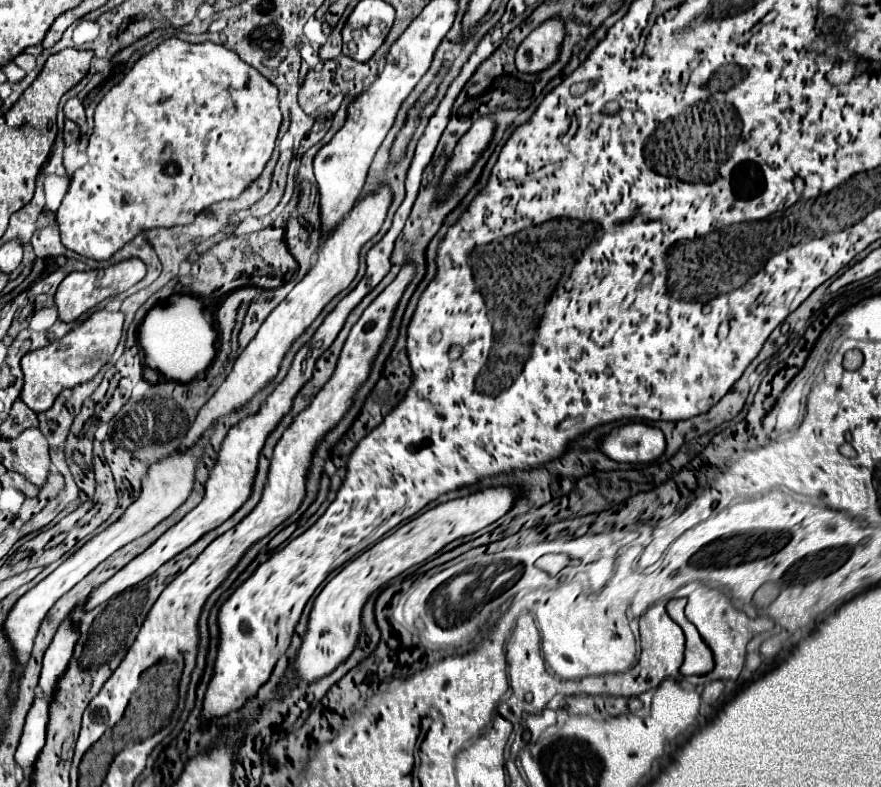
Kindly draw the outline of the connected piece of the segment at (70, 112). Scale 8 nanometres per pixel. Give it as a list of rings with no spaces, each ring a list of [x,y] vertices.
[[[71,98],[67,104],[65,104],[65,116],[73,122],[77,122],[79,126],[85,124],[85,110],[83,110],[83,104],[79,102],[79,98]]]

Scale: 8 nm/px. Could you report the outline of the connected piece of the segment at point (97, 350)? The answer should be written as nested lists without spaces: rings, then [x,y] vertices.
[[[97,310],[81,326],[73,328],[61,340],[51,342],[39,350],[33,350],[21,358],[21,370],[25,374],[25,384],[21,390],[21,400],[35,412],[45,412],[53,406],[55,398],[65,388],[75,388],[91,380],[103,364],[109,362],[115,352],[123,330],[123,314]]]

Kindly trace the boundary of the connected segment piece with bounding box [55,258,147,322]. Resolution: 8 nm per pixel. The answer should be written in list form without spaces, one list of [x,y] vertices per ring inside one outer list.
[[[129,258],[129,260],[123,260],[123,262],[113,264],[113,266],[107,266],[107,268],[69,274],[69,276],[61,282],[61,286],[57,288],[57,294],[55,294],[55,306],[57,306],[57,310],[59,310],[59,318],[61,318],[63,322],[73,322],[73,320],[77,320],[83,312],[87,312],[89,308],[97,306],[101,300],[111,298],[111,296],[117,296],[117,294],[129,290],[131,286],[135,286],[145,274],[147,274],[147,268],[145,268],[145,264],[141,262],[141,258]]]

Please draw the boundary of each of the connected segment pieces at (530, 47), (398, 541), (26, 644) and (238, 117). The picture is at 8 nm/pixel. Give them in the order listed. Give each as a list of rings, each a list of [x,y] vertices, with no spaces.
[[[559,18],[541,24],[533,30],[515,52],[515,66],[519,72],[541,72],[555,62],[563,42],[563,22]]]
[[[487,488],[477,494],[469,494],[459,500],[439,504],[415,520],[403,524],[393,534],[379,540],[375,546],[365,550],[353,562],[349,562],[317,596],[309,614],[309,626],[303,636],[303,644],[295,658],[295,676],[309,682],[323,678],[329,670],[337,668],[357,644],[357,630],[361,630],[361,610],[367,598],[385,582],[399,576],[407,568],[431,558],[445,544],[469,536],[503,514],[509,512],[517,498],[517,490],[511,488]]]
[[[209,426],[209,430],[205,430],[205,434],[189,448],[189,450],[173,450],[167,458],[155,462],[149,466],[145,478],[141,480],[141,494],[139,498],[121,514],[121,518],[117,522],[113,522],[111,526],[107,526],[103,532],[95,534],[91,540],[87,540],[77,552],[73,552],[61,566],[57,566],[47,578],[43,578],[37,586],[33,586],[31,590],[27,590],[9,610],[7,618],[1,624],[1,632],[7,638],[7,642],[11,644],[11,658],[17,664],[11,676],[11,684],[7,688],[7,698],[9,698],[9,706],[15,704],[17,692],[19,692],[19,678],[23,674],[25,664],[29,662],[31,650],[33,650],[33,642],[35,636],[39,632],[39,626],[45,618],[45,614],[49,612],[49,608],[65,594],[69,592],[79,580],[83,580],[95,566],[99,566],[105,558],[109,558],[115,550],[119,550],[121,546],[133,542],[135,538],[147,534],[151,528],[155,528],[159,522],[163,522],[169,514],[173,514],[191,494],[193,484],[195,484],[195,470],[197,464],[203,458],[205,446],[209,444],[209,438],[213,434],[215,426]]]
[[[169,38],[169,40],[161,42],[159,46],[155,46],[151,52],[147,52],[145,56],[141,56],[135,62],[135,66],[125,74],[125,78],[119,84],[115,84],[101,98],[101,102],[95,110],[95,126],[93,126],[93,134],[91,134],[89,144],[87,144],[87,158],[89,160],[85,166],[77,168],[71,174],[69,190],[67,190],[59,210],[57,210],[57,216],[55,216],[63,246],[85,256],[85,258],[91,258],[91,260],[107,260],[143,230],[173,228],[173,226],[191,224],[201,210],[209,208],[215,202],[221,202],[227,198],[237,198],[253,180],[259,178],[267,160],[271,158],[279,126],[281,126],[281,110],[279,110],[279,102],[277,102],[277,88],[269,80],[265,80],[265,76],[261,72],[257,72],[247,62],[243,62],[235,52],[227,50],[221,44],[209,42],[209,40],[201,42],[201,44],[189,44],[189,42],[183,42],[179,38]]]

